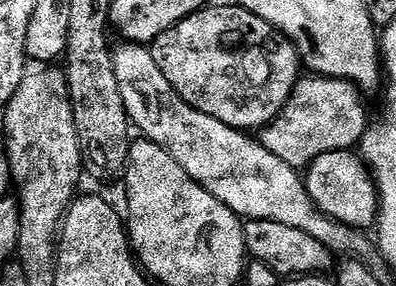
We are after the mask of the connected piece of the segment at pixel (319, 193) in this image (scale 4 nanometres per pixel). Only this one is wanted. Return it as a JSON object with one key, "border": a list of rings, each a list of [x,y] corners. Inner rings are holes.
{"border":[[[352,150],[326,152],[326,156],[318,156],[318,160],[308,165],[303,180],[310,200],[328,218],[365,232],[377,225],[380,217],[380,194],[376,190],[376,181],[372,179],[368,163],[359,153]]]}

